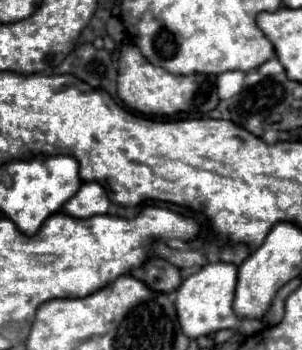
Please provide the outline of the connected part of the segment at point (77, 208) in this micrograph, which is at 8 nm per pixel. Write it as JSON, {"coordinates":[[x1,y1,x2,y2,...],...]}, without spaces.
{"coordinates":[[86,182,80,186,80,190,64,204,64,212,70,212,70,216,86,218,96,216,98,212,108,212,110,200,106,190,98,182]]}

